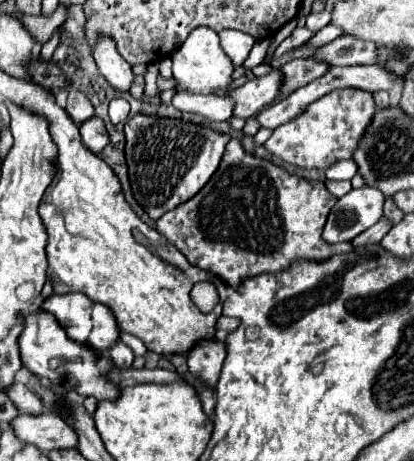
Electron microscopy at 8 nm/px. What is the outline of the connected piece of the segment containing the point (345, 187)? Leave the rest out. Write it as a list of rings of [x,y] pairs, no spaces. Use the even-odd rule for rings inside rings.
[[[325,181],[325,185],[327,185],[327,189],[331,189],[331,193],[335,197],[343,197],[343,195],[347,195],[351,191],[349,181]]]

